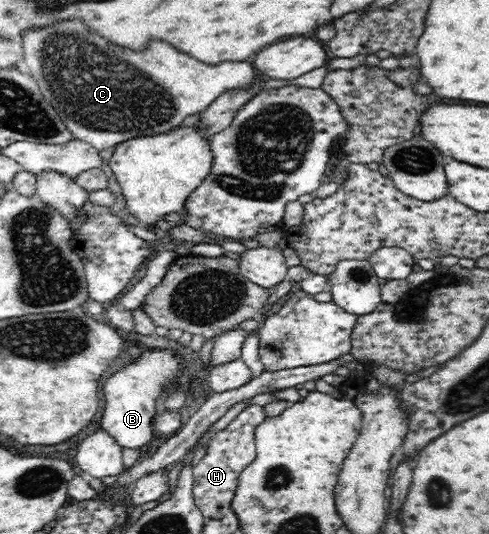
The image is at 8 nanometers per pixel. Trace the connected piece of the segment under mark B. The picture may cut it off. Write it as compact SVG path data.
M148 349L135 363L114 373L104 383L106 404L100 419L100 429L110 434L123 449L137 449L149 444L157 435L153 429L153 419L164 385L174 383L174 377L180 375L180 367L180 357L174 355L171 349Z

